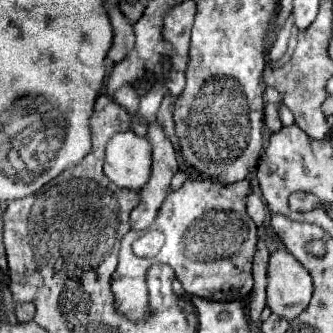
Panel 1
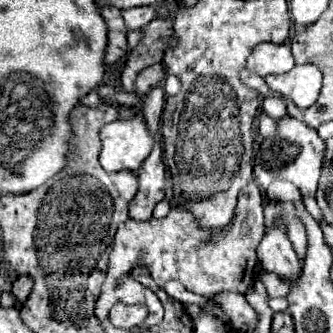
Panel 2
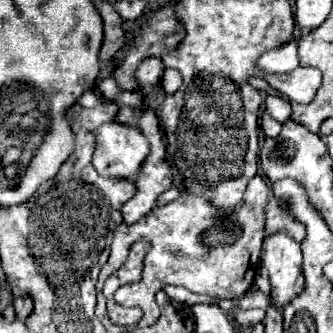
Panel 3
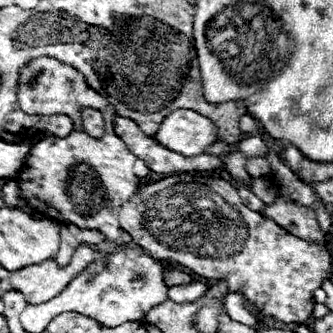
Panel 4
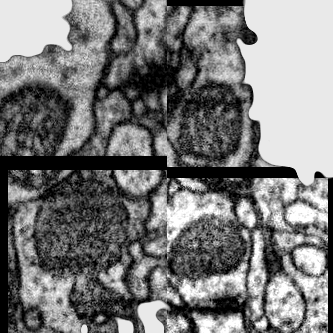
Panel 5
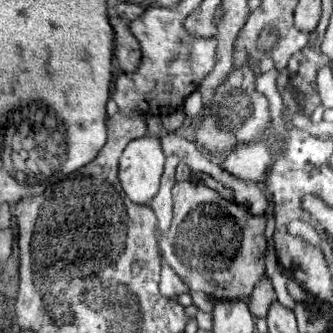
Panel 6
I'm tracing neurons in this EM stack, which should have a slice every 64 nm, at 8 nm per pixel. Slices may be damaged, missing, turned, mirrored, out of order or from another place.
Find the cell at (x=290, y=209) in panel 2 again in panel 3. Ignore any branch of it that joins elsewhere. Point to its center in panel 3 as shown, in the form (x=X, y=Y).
(x=279, y=218)

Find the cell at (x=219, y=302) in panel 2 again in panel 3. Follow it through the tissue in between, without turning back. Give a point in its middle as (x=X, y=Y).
(x=244, y=318)

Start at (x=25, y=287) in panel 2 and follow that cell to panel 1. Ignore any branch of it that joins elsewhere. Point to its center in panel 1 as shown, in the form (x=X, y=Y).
(x=25, y=312)

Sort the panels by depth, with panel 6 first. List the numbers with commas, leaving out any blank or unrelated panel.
6, 5, 1, 4, 3, 2

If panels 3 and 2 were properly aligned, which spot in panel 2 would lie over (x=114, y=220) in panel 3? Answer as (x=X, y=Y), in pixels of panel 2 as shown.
(x=121, y=216)

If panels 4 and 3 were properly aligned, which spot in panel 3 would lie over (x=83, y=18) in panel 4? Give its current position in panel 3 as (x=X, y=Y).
(x=54, y=297)

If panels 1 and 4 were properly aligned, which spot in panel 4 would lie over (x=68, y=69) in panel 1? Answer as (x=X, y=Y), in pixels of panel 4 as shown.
(x=292, y=102)

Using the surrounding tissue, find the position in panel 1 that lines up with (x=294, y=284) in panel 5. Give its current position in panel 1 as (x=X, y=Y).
(x=299, y=273)

